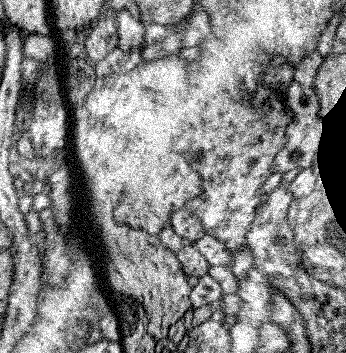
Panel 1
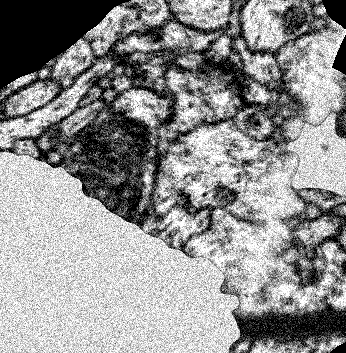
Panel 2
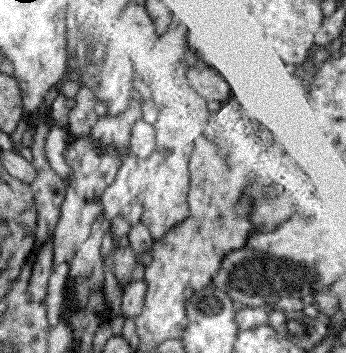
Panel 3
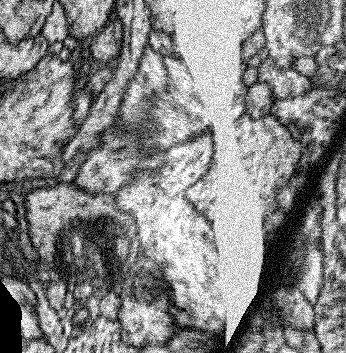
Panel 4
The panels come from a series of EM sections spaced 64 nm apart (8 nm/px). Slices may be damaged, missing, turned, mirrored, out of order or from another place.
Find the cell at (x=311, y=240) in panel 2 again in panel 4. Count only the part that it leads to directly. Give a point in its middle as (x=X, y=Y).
(x=288, y=85)

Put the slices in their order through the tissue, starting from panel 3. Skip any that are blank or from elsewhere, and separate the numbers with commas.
3, 4, 1, 2

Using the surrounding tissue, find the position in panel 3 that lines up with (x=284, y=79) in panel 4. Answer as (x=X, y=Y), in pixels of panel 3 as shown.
(x=118, y=118)

